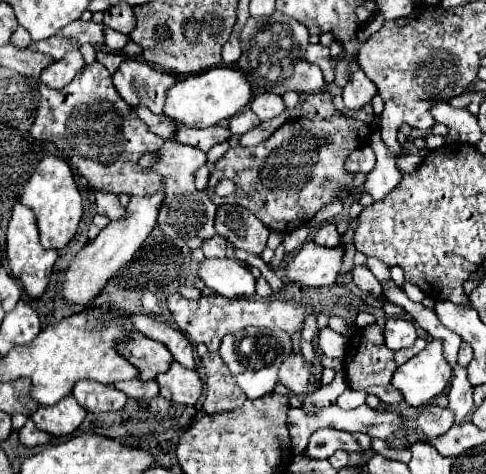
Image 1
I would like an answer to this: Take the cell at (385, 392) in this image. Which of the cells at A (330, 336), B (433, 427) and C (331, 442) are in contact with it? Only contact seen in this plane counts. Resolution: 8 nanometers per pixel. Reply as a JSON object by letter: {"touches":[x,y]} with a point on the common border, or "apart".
{"A":{"touches":[346,350]},"B":"apart","C":"apart"}

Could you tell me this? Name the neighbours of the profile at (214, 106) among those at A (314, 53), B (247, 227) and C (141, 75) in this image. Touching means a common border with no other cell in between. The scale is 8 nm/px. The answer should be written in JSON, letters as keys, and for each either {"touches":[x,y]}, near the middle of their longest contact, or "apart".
{"A":"apart","B":"apart","C":{"touches":[166,93]}}

